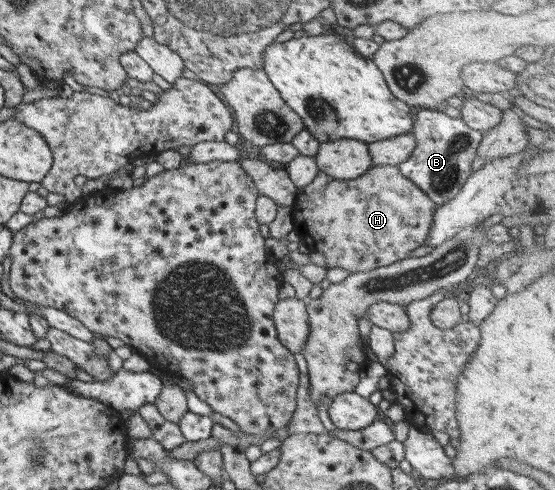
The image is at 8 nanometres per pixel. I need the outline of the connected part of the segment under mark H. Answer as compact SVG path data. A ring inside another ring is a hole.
M372 165L365 173L351 180L335 180L323 172L318 172L307 186L296 189L296 198L291 207L292 230L300 238L300 242L303 242L309 251L322 254L326 267L343 268L350 273L370 271L393 264L425 244L436 208L416 184L398 171L397 165Z

